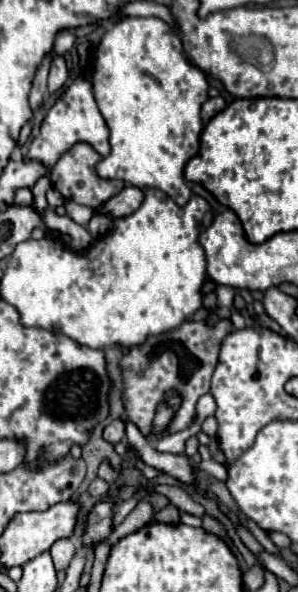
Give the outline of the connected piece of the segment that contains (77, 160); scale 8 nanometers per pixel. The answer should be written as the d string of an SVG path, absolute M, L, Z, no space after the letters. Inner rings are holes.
M77 143L75 147L71 147L71 151L67 151L59 163L55 163L55 167L51 169L49 173L49 179L53 183L53 187L65 197L65 199L73 199L75 203L79 205L87 205L91 209L97 209L101 207L111 195L117 195L125 183L119 181L119 179L103 179L97 175L97 163L101 161L103 157L87 143Z

